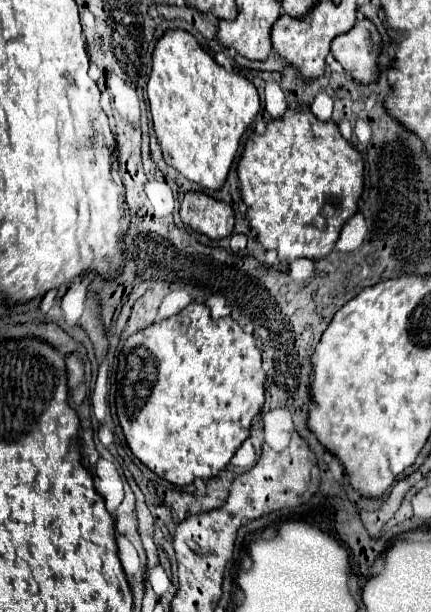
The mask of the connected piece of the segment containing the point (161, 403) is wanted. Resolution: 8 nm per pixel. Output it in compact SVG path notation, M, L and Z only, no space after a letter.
M191 302L179 314L129 336L119 354L115 404L131 452L159 478L175 486L217 476L249 438L251 420L261 414L267 378L261 364L261 350L253 334L247 334L231 316L213 320L209 308L199 302Z

